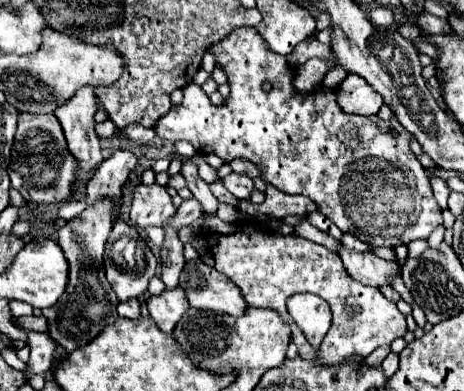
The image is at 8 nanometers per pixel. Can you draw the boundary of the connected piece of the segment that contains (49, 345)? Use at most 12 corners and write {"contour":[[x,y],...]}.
{"contour":[[28,333],[28,373],[44,375],[56,343],[46,333]]}

